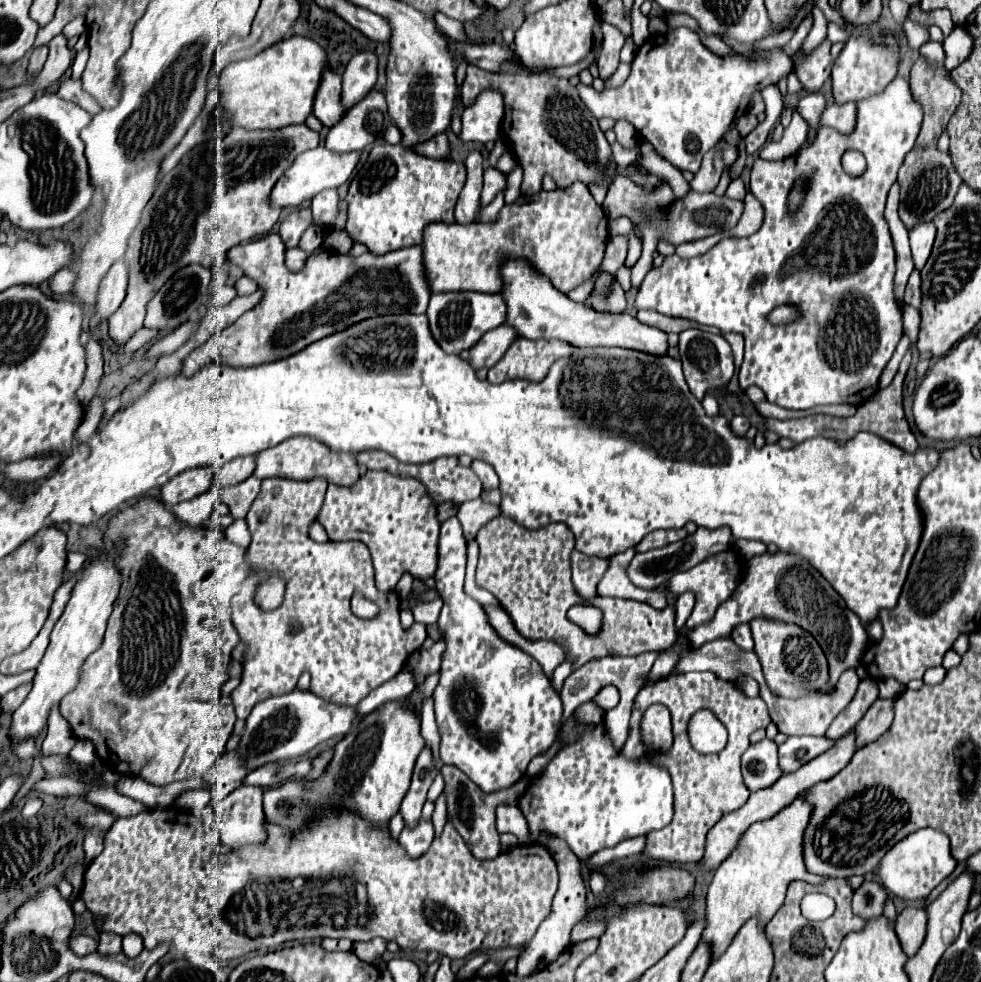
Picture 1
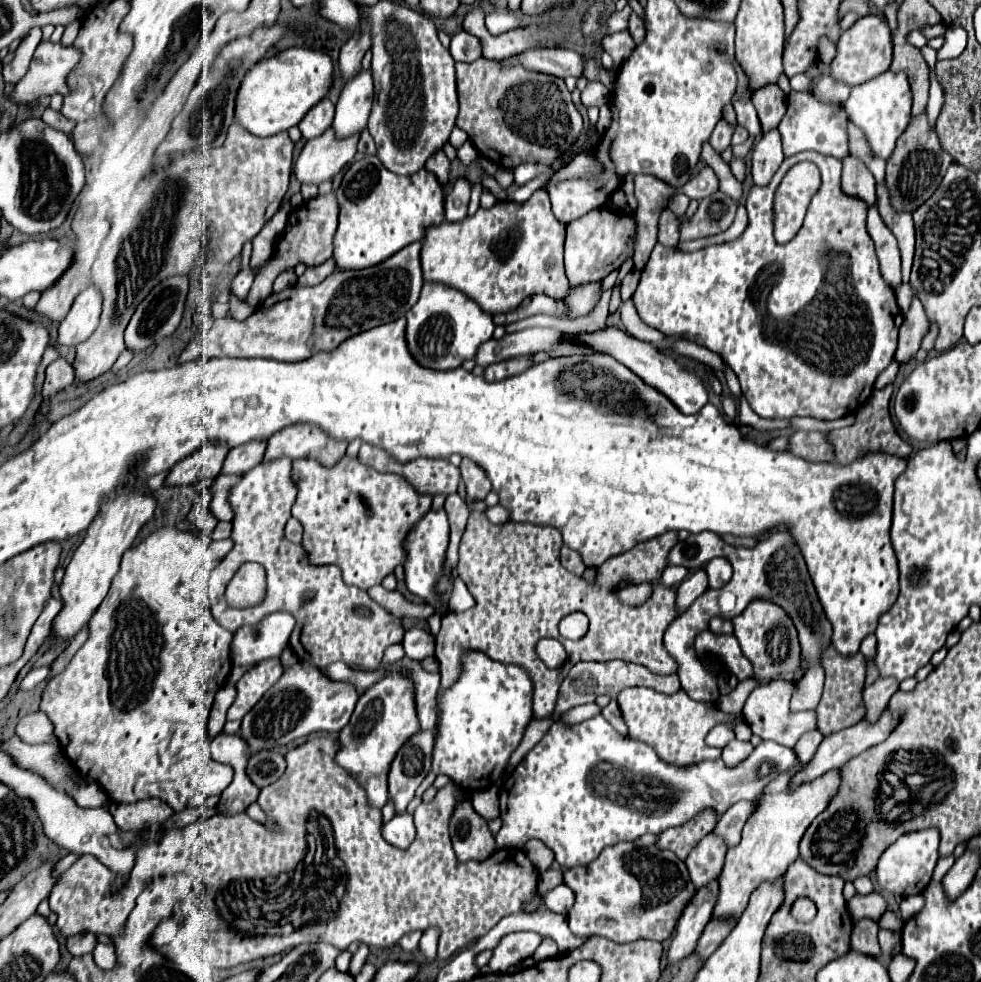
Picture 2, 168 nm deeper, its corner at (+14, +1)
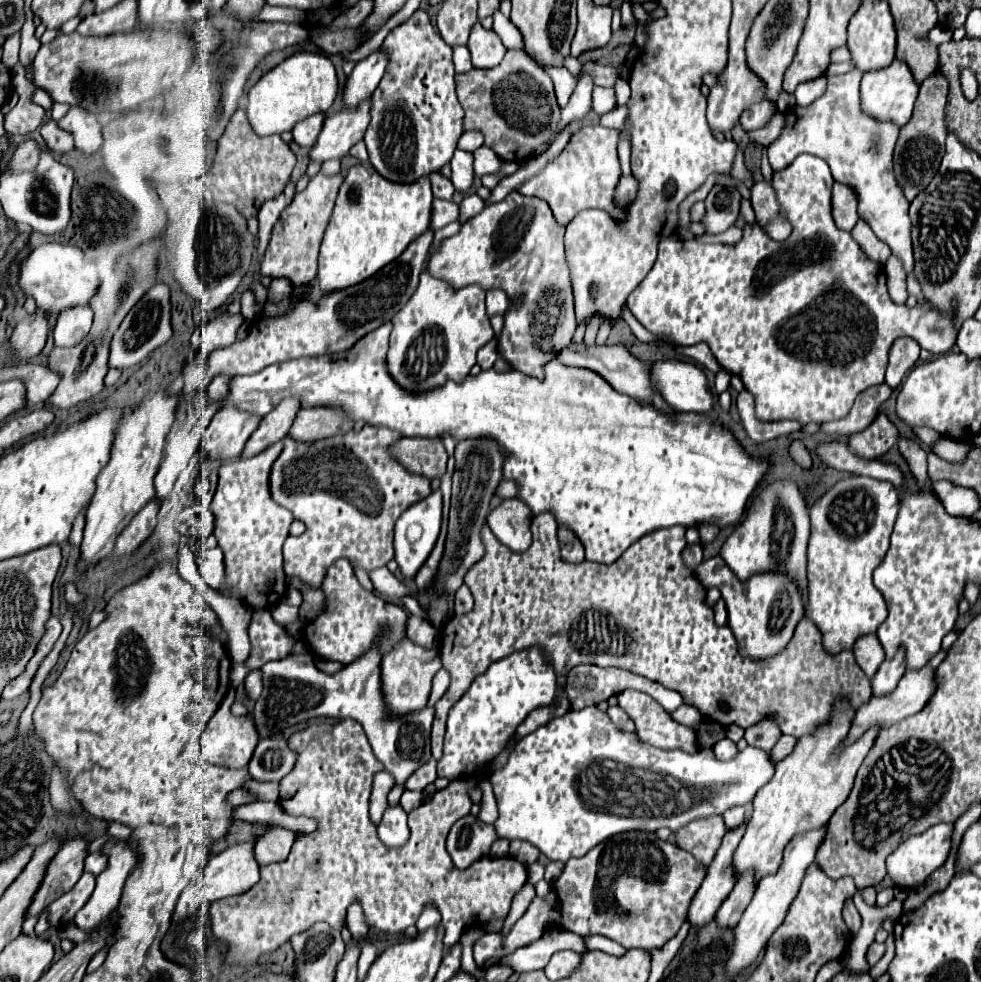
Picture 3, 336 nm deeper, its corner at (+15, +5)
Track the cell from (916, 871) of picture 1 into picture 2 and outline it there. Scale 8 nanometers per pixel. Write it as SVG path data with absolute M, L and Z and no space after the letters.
M925 829L925 831L913 831L909 835L899 837L879 859L877 863L877 881L883 889L887 889L893 895L909 897L919 895L925 891L925 887L931 881L933 869L939 859L939 831L937 829Z

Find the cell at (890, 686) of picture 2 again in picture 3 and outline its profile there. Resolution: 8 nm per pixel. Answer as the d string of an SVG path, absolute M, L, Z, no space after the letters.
M900 651L896 655L896 659L890 659L890 661L884 661L880 665L880 669L876 671L874 679L872 679L872 691L876 697L884 697L884 695L890 695L898 681L902 679L906 667L904 667L904 653Z

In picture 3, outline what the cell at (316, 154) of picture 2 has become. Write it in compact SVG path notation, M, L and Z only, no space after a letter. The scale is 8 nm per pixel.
M370 101L362 103L358 109L342 109L340 113L328 115L324 127L310 149L310 161L324 163L328 159L342 159L348 155L350 147L364 137L370 123Z

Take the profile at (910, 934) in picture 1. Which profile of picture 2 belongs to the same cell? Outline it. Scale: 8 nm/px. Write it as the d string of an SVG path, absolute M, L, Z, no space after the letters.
M881 928L878 932L878 941L881 951L883 951L880 961L888 965L892 959L891 949L893 949L895 945L899 945L899 933L891 933L890 930Z

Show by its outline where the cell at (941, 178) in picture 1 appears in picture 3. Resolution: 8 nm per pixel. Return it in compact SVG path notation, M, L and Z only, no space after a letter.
M936 71L930 75L922 85L920 93L914 105L914 113L908 125L900 129L900 137L894 149L894 175L898 179L898 185L902 187L908 201L912 201L920 191L928 187L928 183L934 179L940 159L944 155L944 141L946 141L946 125L944 125L944 107L946 107L946 95L948 95L948 81Z

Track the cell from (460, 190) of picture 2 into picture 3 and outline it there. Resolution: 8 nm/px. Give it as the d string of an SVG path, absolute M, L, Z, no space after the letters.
M434 199L434 205L432 205L432 221L430 221L430 227L436 231L436 229L442 229L446 227L448 223L456 221L460 215L460 205L454 203L452 199L446 201L446 199Z

